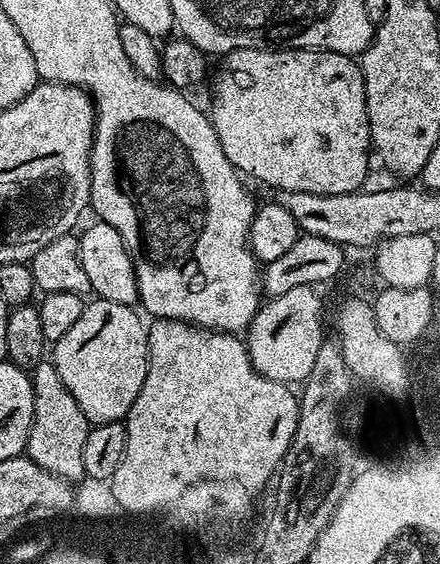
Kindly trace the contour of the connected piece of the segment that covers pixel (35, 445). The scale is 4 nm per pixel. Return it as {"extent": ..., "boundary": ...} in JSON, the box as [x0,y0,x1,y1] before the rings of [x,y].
{"extent":[25,362,89,482],"boundary":[[[40,362],[30,373],[33,386],[33,422],[25,455],[37,466],[59,476],[68,482],[79,482],[84,479],[81,450],[85,450],[85,438],[89,431],[89,422],[77,406],[77,398],[69,394],[61,374],[57,374],[54,363]]]}

